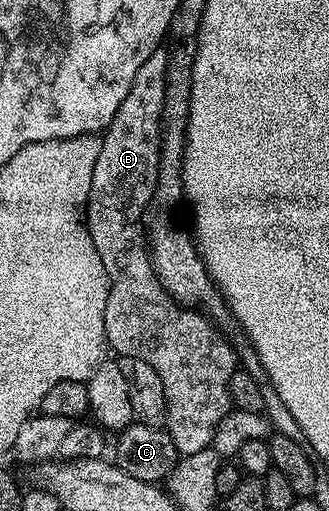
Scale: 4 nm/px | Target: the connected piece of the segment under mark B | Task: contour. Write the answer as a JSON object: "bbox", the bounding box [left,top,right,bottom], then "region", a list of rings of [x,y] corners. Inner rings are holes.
{"bbox":[86,46,240,456],"region":[[[159,46],[152,54],[148,54],[148,59],[141,64],[139,72],[136,73],[136,78],[132,78],[132,90],[128,90],[124,102],[120,102],[120,110],[116,110],[116,118],[112,118],[112,122],[101,133],[102,145],[100,146],[100,158],[96,158],[96,170],[92,170],[92,186],[88,190],[86,229],[92,238],[92,246],[96,246],[96,250],[100,254],[100,262],[104,262],[104,270],[110,283],[108,302],[104,306],[104,330],[106,331],[107,345],[113,351],[115,348],[118,351],[117,355],[119,357],[131,356],[132,358],[140,358],[140,362],[148,362],[148,366],[152,366],[152,370],[156,370],[157,376],[160,377],[160,382],[164,382],[164,398],[166,399],[166,423],[164,427],[169,432],[172,442],[175,443],[175,448],[178,453],[182,456],[191,456],[213,445],[214,431],[220,422],[220,418],[224,418],[232,411],[230,383],[240,363],[238,363],[238,356],[234,353],[233,346],[222,337],[221,330],[208,317],[201,316],[198,313],[201,311],[195,310],[193,307],[179,304],[177,300],[172,299],[166,293],[150,261],[150,246],[146,235],[146,222],[144,217],[146,208],[150,205],[152,194],[156,190],[156,182],[158,181],[158,166],[160,164],[160,150],[162,149],[162,111],[164,110],[164,94],[166,93],[166,75],[168,74],[169,57],[169,51],[162,46]]]}

